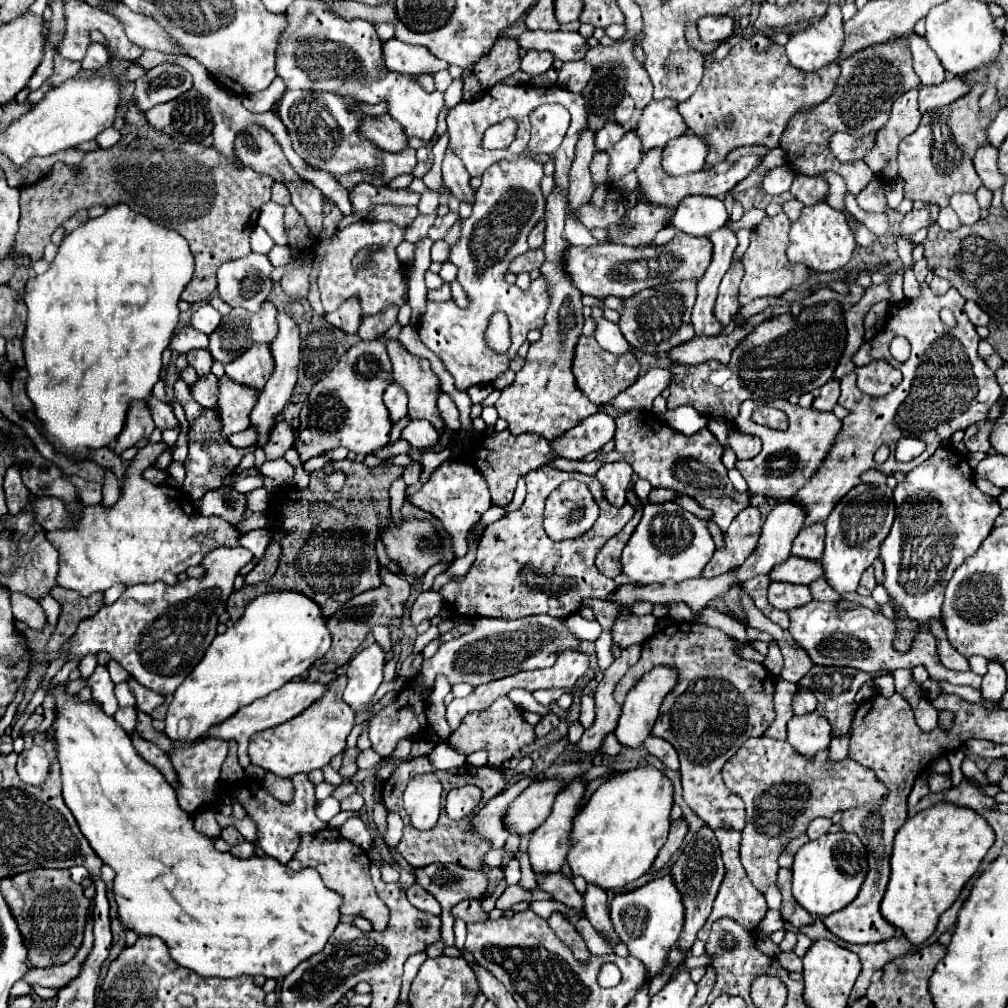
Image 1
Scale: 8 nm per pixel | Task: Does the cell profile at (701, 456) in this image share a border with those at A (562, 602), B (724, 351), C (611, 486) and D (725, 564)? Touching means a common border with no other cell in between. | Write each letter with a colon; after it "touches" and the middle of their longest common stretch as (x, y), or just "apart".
A: touches (571, 471)
B: apart
C: touches (614, 462)
D: touches (733, 518)

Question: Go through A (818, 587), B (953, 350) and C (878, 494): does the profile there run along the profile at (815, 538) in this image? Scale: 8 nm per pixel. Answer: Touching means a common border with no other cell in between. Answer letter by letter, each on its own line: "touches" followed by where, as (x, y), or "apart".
A: apart
B: touches (813, 523)
C: touches (824, 540)

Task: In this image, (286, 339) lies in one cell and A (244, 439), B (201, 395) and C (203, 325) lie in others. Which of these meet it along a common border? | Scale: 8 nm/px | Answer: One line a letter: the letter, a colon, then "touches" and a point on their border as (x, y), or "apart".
A: touches (257, 433)
B: apart
C: apart

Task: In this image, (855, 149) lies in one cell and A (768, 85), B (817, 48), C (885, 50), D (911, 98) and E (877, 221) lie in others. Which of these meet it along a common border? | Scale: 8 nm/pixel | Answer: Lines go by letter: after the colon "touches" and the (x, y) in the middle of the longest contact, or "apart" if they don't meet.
A: apart
B: apart
C: touches (851, 134)
D: touches (871, 147)
E: apart

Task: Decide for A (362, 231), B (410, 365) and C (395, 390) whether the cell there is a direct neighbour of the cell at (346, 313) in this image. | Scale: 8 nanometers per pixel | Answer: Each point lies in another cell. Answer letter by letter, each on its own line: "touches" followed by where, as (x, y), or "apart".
A: touches (346, 300)
B: apart
C: apart

